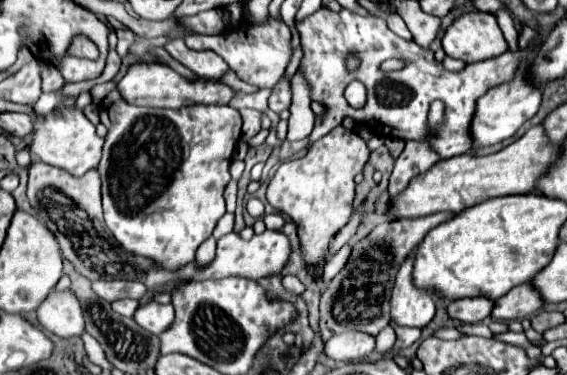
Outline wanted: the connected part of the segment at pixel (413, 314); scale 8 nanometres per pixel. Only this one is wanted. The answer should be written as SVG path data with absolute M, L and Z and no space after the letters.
M414 251L406 257L404 265L400 265L400 271L396 275L396 285L392 291L392 319L398 325L408 327L424 327L432 321L436 305L434 305L434 293L432 289L416 289L412 281L412 269L414 269Z

